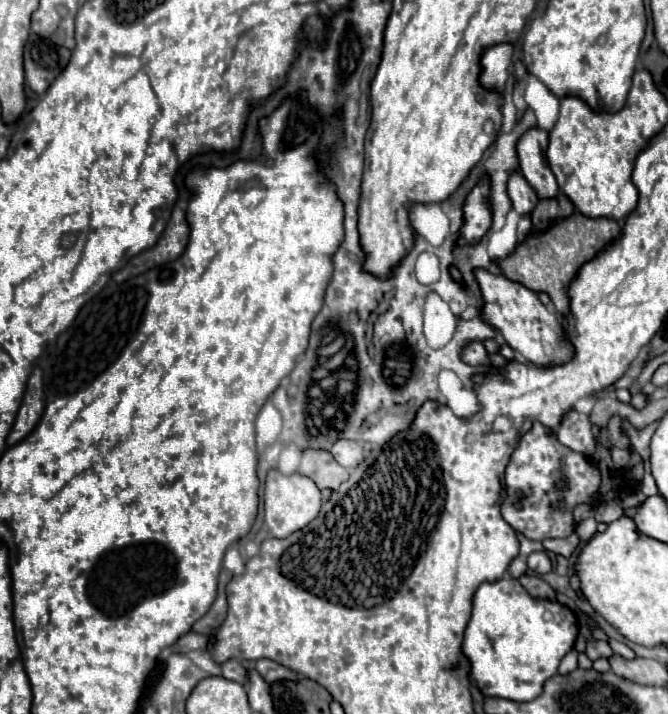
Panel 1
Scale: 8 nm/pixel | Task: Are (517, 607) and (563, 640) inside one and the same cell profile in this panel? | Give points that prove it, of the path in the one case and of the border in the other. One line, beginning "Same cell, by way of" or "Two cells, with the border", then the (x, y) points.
Same cell, by way of (535, 620), (545, 639)

